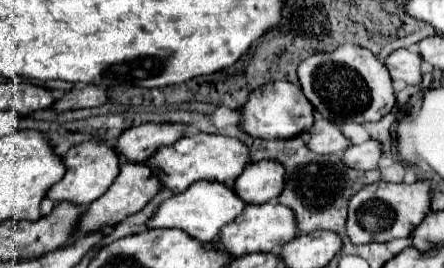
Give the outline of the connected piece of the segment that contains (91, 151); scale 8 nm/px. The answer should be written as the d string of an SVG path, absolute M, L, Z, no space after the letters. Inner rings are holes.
M87 141L81 145L71 147L63 157L65 163L65 175L63 179L53 185L49 189L49 193L45 195L45 199L53 201L53 203L71 203L71 205L89 205L93 203L97 197L101 197L105 193L105 189L109 189L109 185L115 181L117 173L119 173L119 155L113 151L113 147L109 147L103 141Z

